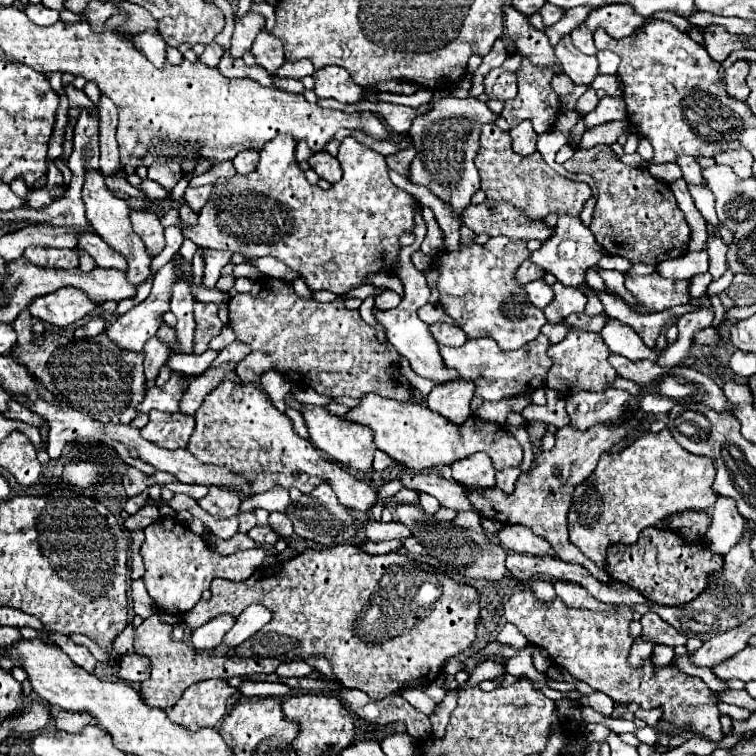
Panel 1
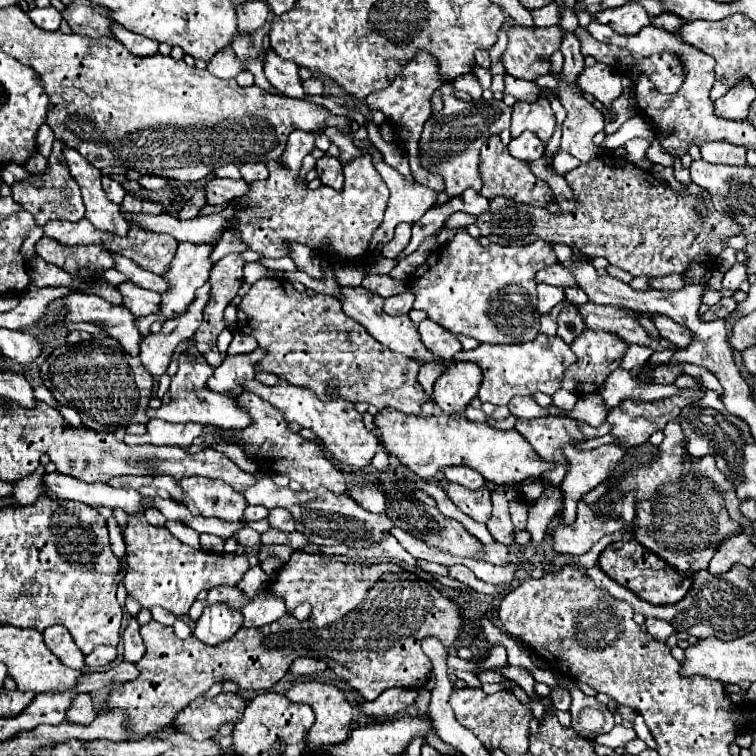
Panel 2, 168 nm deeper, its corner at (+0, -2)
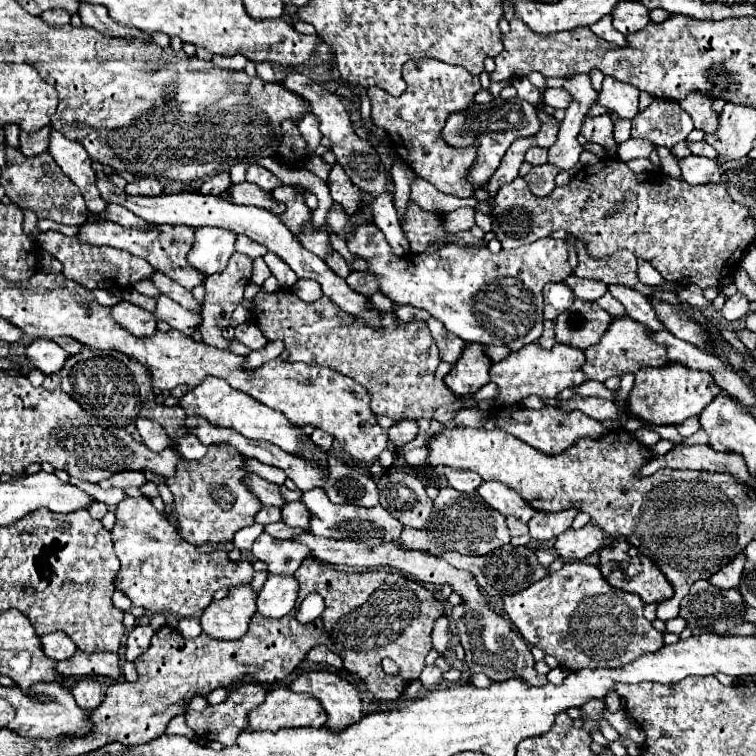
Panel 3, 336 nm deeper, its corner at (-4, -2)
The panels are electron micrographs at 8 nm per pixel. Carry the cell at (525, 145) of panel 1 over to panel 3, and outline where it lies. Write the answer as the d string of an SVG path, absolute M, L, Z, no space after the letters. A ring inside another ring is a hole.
M531 147L525 155L525 161L531 163L531 165L543 165L547 163L547 149L543 147Z

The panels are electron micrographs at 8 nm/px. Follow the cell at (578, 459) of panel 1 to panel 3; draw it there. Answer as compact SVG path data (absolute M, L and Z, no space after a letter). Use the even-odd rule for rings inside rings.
M667 363L663 367L643 367L635 375L635 387L631 391L627 413L655 425L679 425L687 417L699 415L721 393L713 377L703 371L687 369L679 363Z

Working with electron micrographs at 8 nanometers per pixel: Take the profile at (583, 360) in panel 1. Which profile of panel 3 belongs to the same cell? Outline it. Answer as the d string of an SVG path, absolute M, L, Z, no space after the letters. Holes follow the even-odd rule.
M621 317L621 319L615 319L613 323L611 323L611 327L607 329L607 333L601 337L601 341L597 343L597 345L593 345L591 349L587 349L585 351L585 357L587 357L587 361L585 361L585 365L583 365L583 373L589 377L589 379L593 379L593 381L605 381L605 379L609 379L609 377L621 377L623 373L637 373L641 367L663 367L663 365L667 365L669 361L667 361L667 349L663 349L663 345L659 345L657 341L653 341L651 337L649 337L649 333L651 333L651 329L647 329L643 323L639 323L639 321L631 321L631 317Z

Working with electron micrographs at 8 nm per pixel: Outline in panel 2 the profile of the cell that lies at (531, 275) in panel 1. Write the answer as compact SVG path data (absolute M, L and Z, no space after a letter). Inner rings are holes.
M555 263L555 265L549 265L549 267L541 269L535 275L535 281L537 283L547 283L547 285L557 285L557 287L575 287L573 275L567 269L563 269L561 263Z

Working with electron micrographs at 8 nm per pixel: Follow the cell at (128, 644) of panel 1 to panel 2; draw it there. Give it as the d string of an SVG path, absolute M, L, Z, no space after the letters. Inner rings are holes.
M99 645L93 649L93 653L89 653L85 657L85 663L87 663L87 667L103 667L103 665L109 665L111 661L115 661L115 657L117 657L115 647Z

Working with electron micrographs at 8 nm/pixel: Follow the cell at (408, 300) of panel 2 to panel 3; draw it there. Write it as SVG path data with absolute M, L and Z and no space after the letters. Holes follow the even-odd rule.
M409 305L397 307L397 309L395 309L395 315L397 315L397 319L403 321L403 323L411 323L411 321L427 321L427 319L431 317L427 311L421 311L421 309L415 309L415 307L409 307Z

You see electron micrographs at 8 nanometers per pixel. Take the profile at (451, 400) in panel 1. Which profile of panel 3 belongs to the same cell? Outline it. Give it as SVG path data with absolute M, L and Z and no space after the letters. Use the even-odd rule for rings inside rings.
M467 345L451 373L445 377L445 383L457 395L477 393L485 383L489 383L489 367L491 359L487 357L485 347Z

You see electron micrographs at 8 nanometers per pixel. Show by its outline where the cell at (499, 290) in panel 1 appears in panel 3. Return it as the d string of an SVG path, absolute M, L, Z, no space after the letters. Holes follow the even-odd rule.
M361 225L351 233L351 241L347 241L347 249L365 259L367 271L375 275L379 283L379 291L391 299L395 305L411 305L417 309L425 309L431 317L439 319L447 331L459 335L467 343L481 345L507 345L511 351L519 351L521 347L535 343L543 331L543 287L551 282L563 282L573 269L567 261L567 247L563 239L543 237L531 245L523 245L519 249L499 253L491 253L487 247L463 247L463 245L445 245L433 253L407 253L395 255L385 239L385 235L375 225Z

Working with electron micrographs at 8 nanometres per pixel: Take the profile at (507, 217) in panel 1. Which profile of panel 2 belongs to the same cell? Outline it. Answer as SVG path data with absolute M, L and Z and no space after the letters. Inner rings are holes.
M595 157L565 175L579 199L579 207L573 213L553 215L547 209L495 197L489 203L489 211L475 221L481 235L499 245L529 245L535 241L561 243L577 247L579 251L583 249L589 257L605 257L611 265L635 277L665 277L685 273L691 261L713 265L723 249L723 239L741 233L741 227L731 217L717 213L711 201L701 203L689 193L677 195L649 171L635 167L625 157ZM697 211L703 213L705 219L699 219Z

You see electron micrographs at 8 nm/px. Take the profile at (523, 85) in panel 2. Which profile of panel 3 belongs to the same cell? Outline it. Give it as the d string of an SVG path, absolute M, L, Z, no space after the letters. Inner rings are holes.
M547 89L543 95L543 103L551 105L553 109L567 109L571 103L571 95L565 89Z

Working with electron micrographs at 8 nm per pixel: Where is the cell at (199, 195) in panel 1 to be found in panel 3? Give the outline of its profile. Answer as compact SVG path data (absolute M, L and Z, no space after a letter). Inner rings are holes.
M249 181L239 183L239 185L233 185L231 195L229 195L229 201L231 203L237 203L237 205L261 207L261 209L271 211L273 215L281 215L285 211L285 203L275 201L271 193L259 189L255 183L249 183Z

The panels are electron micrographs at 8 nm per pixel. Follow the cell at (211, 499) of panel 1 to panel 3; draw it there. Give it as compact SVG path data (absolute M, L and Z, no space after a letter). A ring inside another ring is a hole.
M227 443L211 445L199 461L179 461L175 477L165 479L173 493L173 513L167 513L165 509L165 519L171 521L173 517L175 531L191 545L233 541L233 535L239 529L255 523L255 515L263 507L261 501L243 485L245 475L245 457Z

